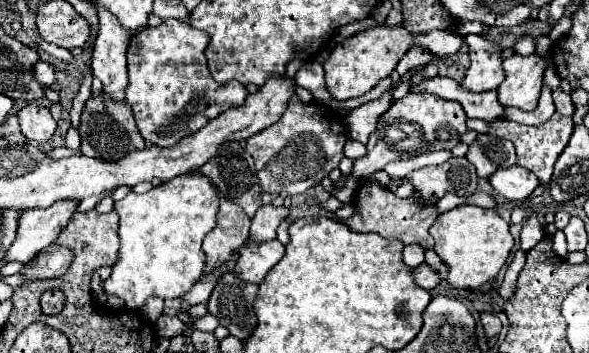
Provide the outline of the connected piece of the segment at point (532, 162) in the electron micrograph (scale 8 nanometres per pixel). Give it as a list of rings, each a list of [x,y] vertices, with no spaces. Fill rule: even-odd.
[[[561,88],[553,92],[553,102],[555,102],[555,114],[541,126],[525,126],[525,124],[517,124],[517,122],[509,122],[505,118],[499,118],[495,122],[491,122],[491,130],[489,134],[491,136],[497,136],[497,138],[505,138],[505,140],[511,140],[515,144],[515,150],[517,150],[517,162],[525,168],[529,168],[543,184],[551,178],[553,174],[553,164],[555,160],[559,158],[559,154],[563,152],[563,148],[567,146],[569,142],[569,136],[573,132],[573,102],[571,102],[571,96],[565,94]]]

